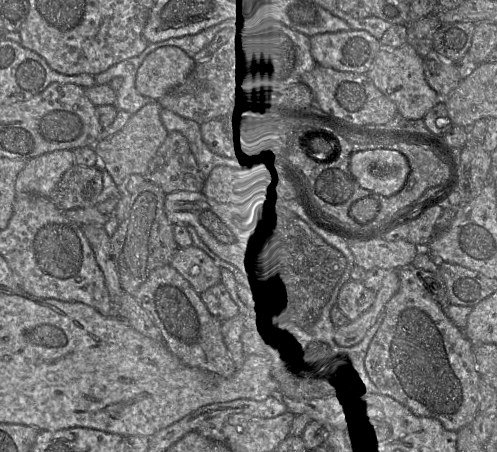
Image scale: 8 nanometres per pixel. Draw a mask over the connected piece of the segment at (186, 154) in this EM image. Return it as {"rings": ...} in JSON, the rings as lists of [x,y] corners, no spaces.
{"rings":[[[178,131],[168,132],[144,177],[166,194],[178,190],[202,191],[206,181],[189,141]]]}

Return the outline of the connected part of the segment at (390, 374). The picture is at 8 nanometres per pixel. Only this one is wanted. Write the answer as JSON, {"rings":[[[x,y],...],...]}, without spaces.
{"rings":[[[412,266],[397,270],[400,287],[397,293],[386,303],[383,309],[383,320],[375,336],[371,340],[362,358],[363,370],[370,382],[377,389],[377,394],[386,396],[395,402],[408,408],[413,414],[423,417],[435,418],[449,431],[457,432],[464,426],[470,426],[479,412],[479,382],[481,376],[476,369],[476,362],[472,352],[472,343],[465,336],[464,331],[459,329],[444,313],[440,305],[432,298],[427,287],[423,283],[418,271]]]}

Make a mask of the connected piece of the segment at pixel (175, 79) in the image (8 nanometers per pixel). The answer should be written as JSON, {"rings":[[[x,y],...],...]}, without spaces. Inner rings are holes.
{"rings":[[[164,46],[151,52],[136,76],[136,89],[143,96],[160,100],[182,84],[195,68],[194,57],[176,46]]]}

